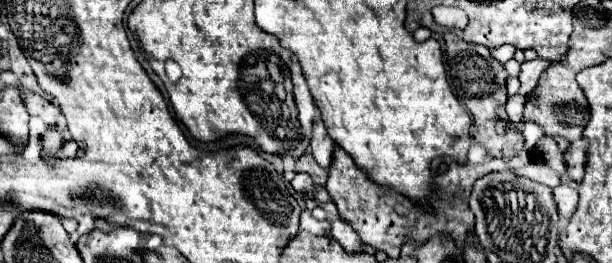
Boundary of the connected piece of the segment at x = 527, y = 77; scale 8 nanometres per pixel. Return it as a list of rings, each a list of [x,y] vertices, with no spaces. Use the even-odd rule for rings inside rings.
[[[534,58],[532,62],[524,62],[522,64],[522,72],[520,72],[520,82],[526,84],[526,94],[530,90],[534,90],[534,86],[538,84],[538,78],[540,74],[550,66],[552,62],[544,60],[544,58]]]

